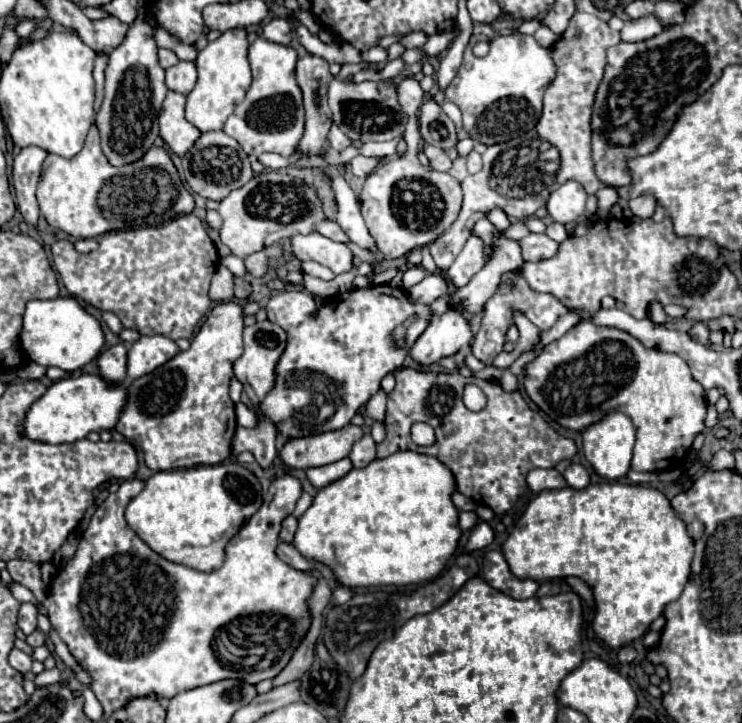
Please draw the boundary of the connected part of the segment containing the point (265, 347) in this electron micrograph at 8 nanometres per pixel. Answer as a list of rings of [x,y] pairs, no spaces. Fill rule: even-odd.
[[[265,320],[265,322],[257,322],[253,326],[247,326],[243,330],[243,342],[245,342],[245,352],[235,362],[233,370],[235,370],[235,378],[243,384],[243,390],[251,402],[251,408],[259,410],[259,404],[275,386],[275,366],[287,346],[287,334],[277,324]]]

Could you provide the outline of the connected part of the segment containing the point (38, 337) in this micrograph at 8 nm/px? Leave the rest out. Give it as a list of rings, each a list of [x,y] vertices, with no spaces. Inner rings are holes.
[[[53,298],[27,302],[19,342],[29,360],[73,372],[99,356],[105,336],[99,322],[75,298]]]

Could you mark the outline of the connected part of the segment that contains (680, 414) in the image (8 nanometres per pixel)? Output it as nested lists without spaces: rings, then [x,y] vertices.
[[[575,324],[525,366],[523,386],[551,420],[571,432],[585,430],[609,412],[627,414],[636,428],[631,466],[635,472],[661,470],[671,460],[681,462],[691,452],[695,434],[705,430],[705,390],[691,376],[687,362],[677,354],[649,350],[616,328]]]

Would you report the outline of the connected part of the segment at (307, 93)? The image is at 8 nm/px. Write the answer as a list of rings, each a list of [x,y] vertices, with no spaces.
[[[307,54],[297,60],[295,76],[297,76],[297,84],[303,92],[303,106],[305,106],[305,132],[303,132],[303,138],[299,140],[295,152],[301,156],[325,154],[325,150],[329,148],[329,130],[331,130],[331,110],[327,106],[327,86],[333,76],[329,72],[329,64],[319,56]]]

